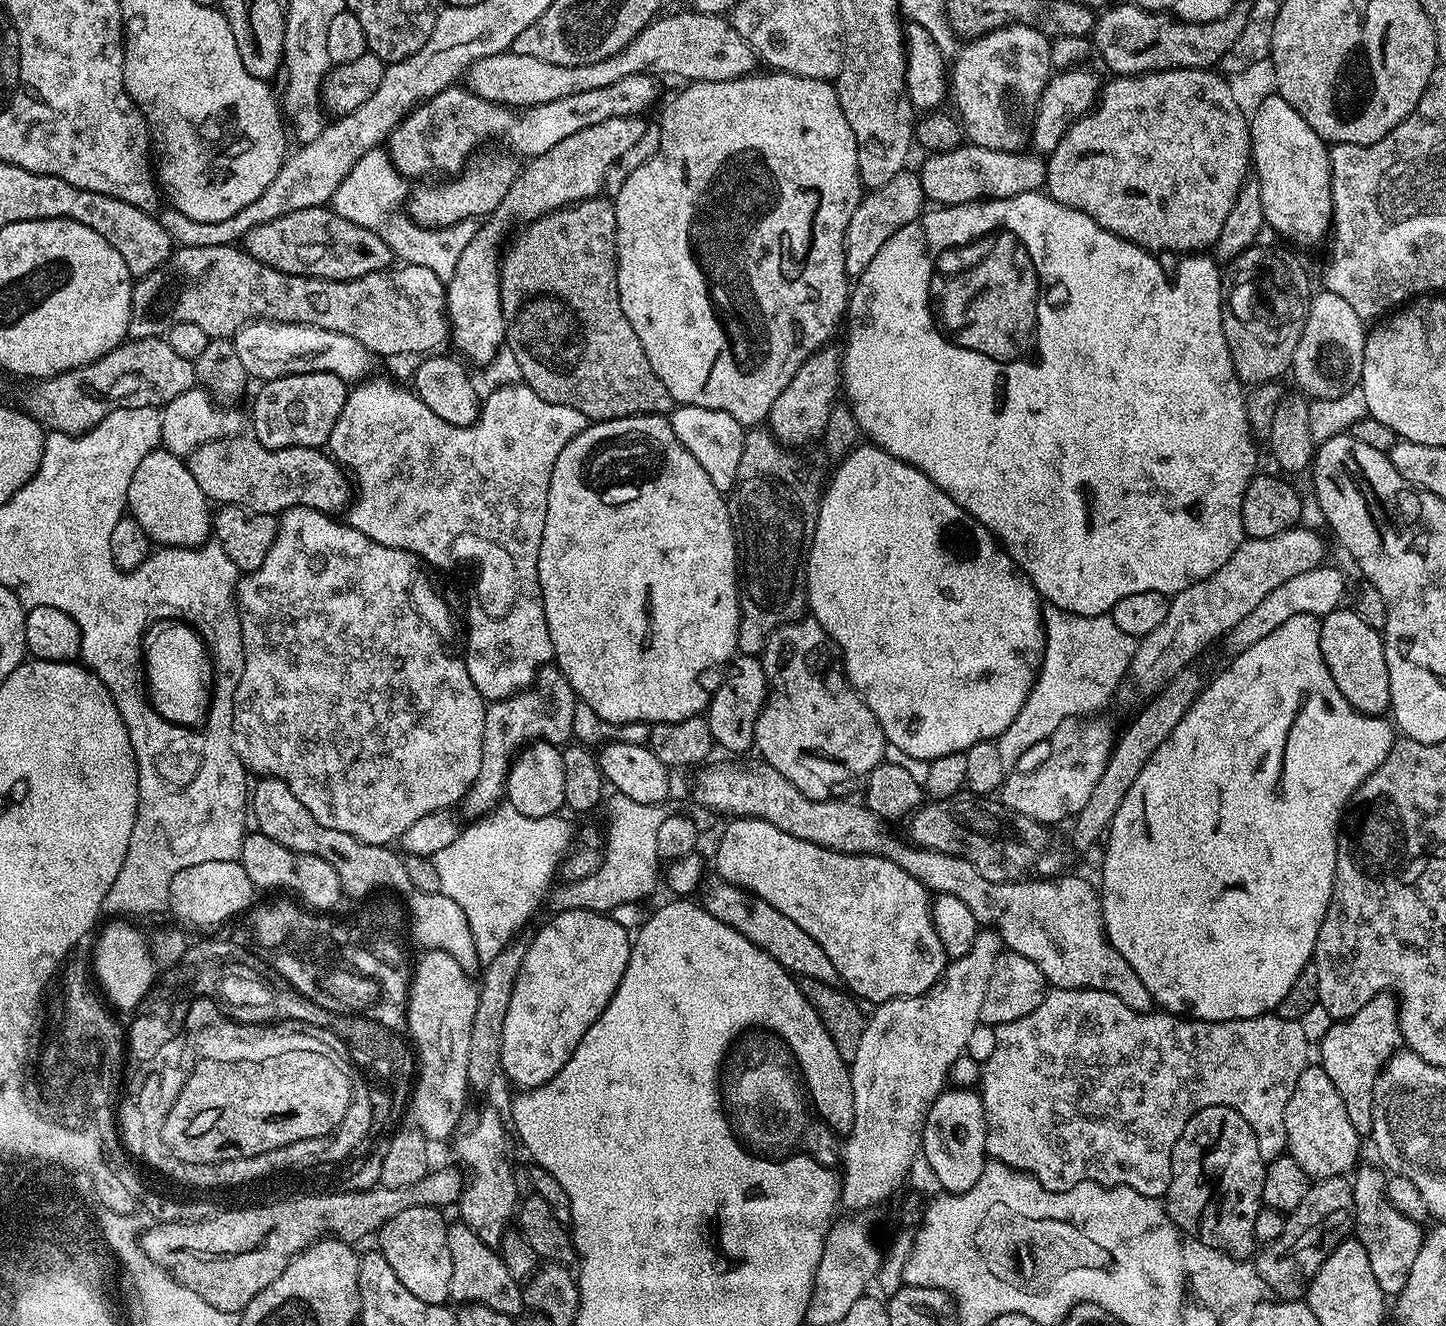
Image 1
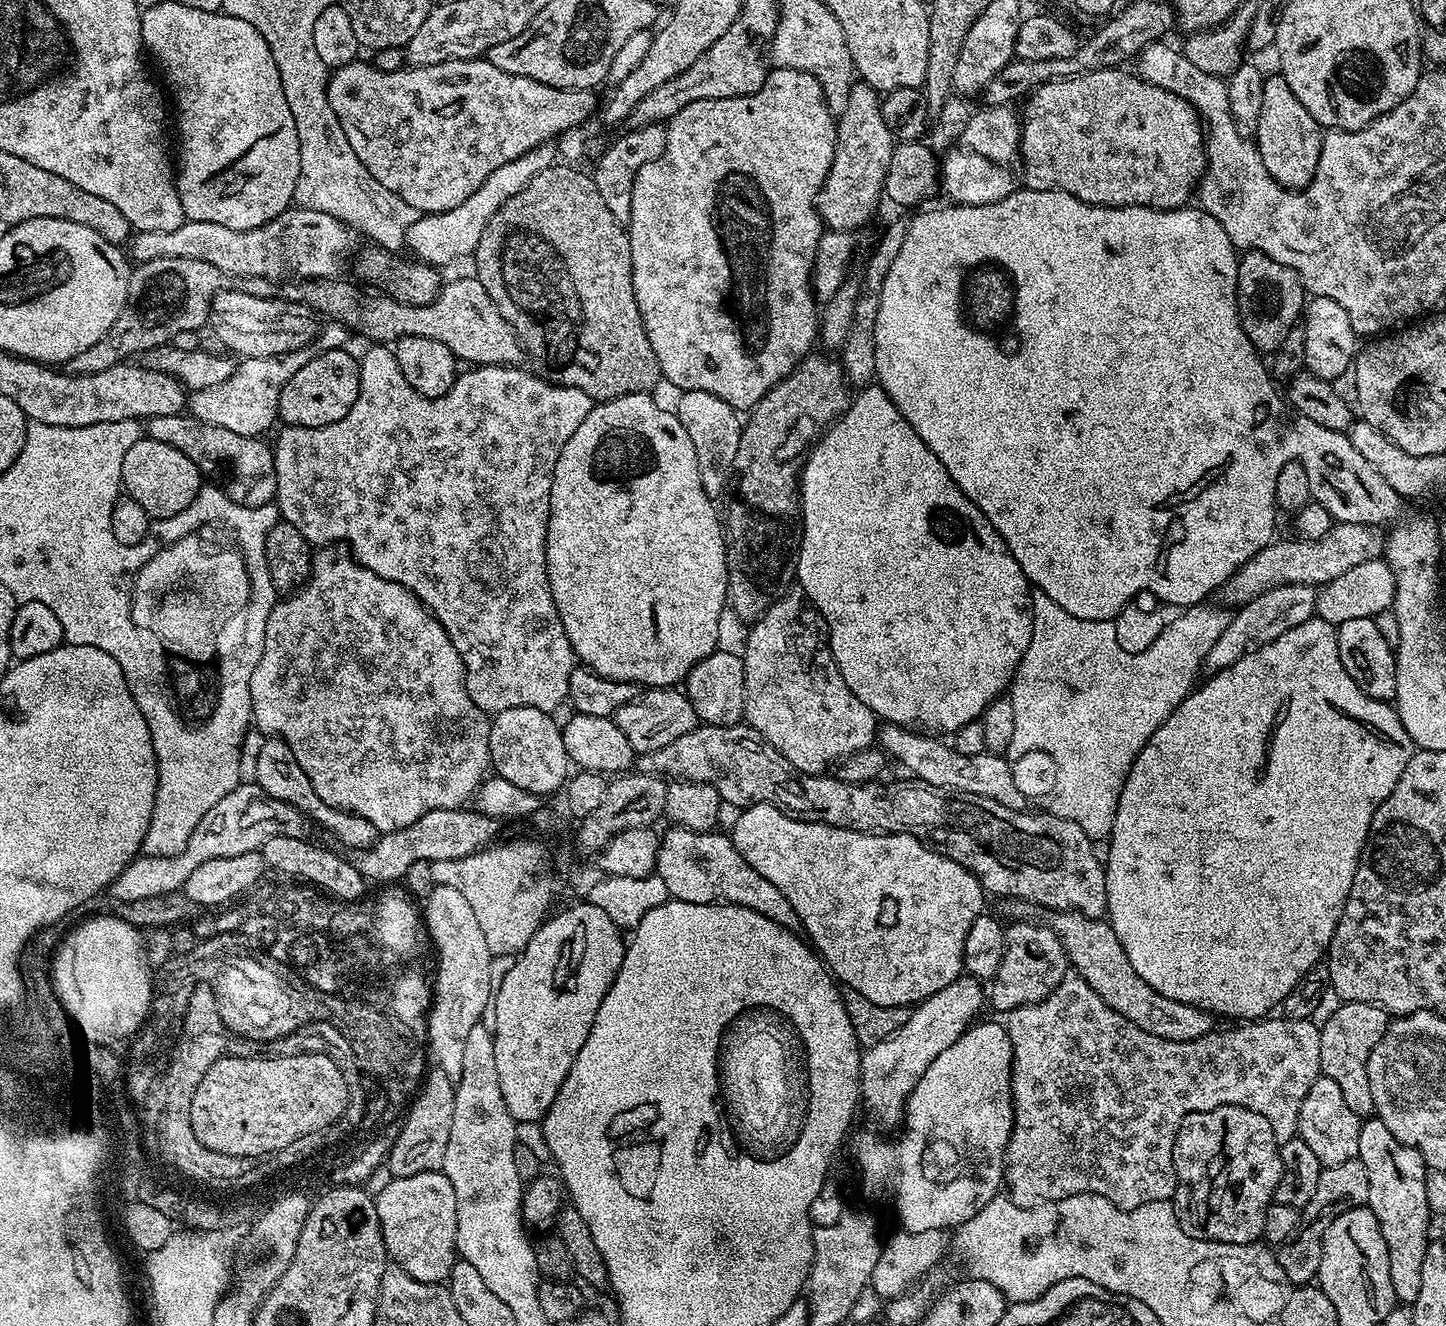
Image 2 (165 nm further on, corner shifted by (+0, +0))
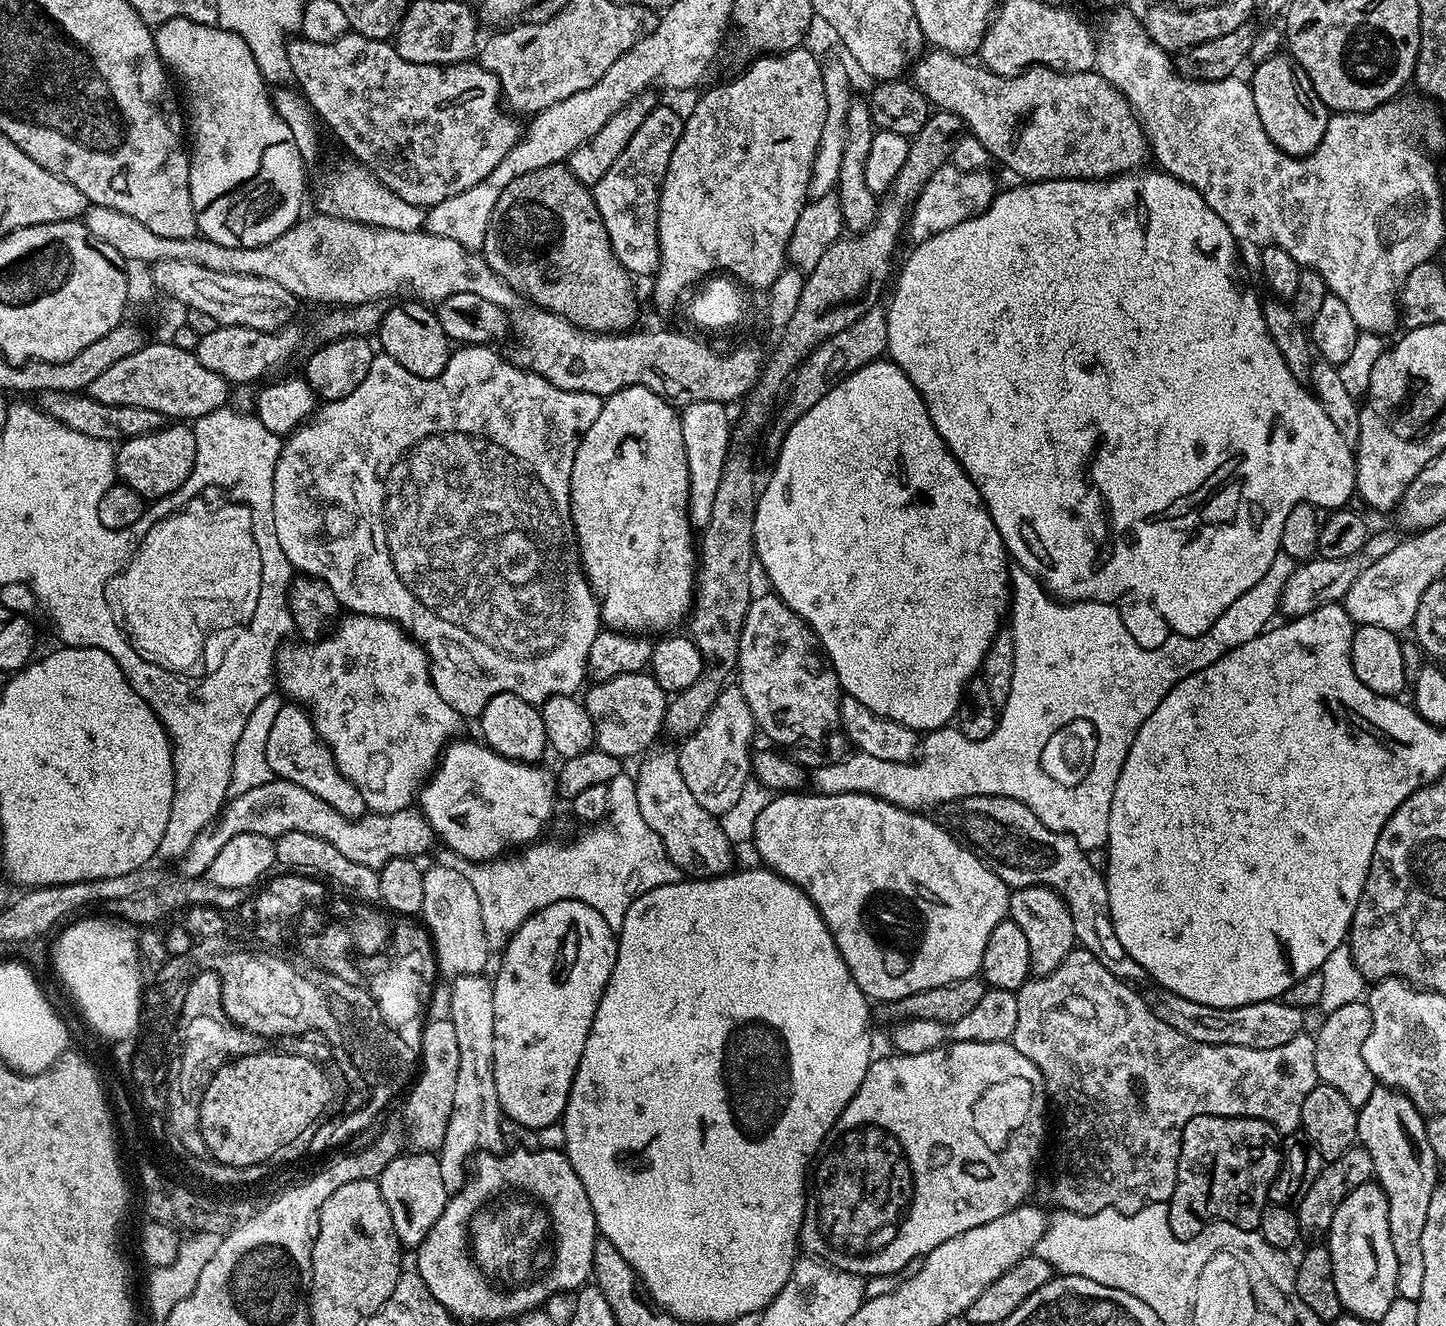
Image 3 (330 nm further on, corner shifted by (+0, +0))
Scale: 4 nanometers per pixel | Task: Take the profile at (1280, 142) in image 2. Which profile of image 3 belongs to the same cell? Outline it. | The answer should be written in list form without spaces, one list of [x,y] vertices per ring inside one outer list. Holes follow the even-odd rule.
[[[1288,54],[1268,57],[1251,71],[1254,110],[1258,110],[1262,130],[1266,130],[1270,142],[1288,156],[1309,156],[1322,142],[1330,115],[1329,108],[1312,91],[1310,78]]]

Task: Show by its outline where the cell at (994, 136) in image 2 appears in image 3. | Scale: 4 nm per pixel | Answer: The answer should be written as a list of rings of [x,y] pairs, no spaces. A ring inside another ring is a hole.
[[[948,162],[926,182],[920,197],[910,208],[906,221],[907,235],[912,235],[913,241],[919,242],[942,230],[950,230],[950,226],[958,226],[958,222],[985,212],[997,195],[998,187],[988,170],[964,172]]]

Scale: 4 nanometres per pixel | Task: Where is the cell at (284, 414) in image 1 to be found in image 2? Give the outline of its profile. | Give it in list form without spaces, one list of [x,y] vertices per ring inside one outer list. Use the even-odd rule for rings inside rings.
[[[347,347],[331,348],[325,352],[317,351],[312,360],[306,362],[306,366],[302,366],[302,370],[298,370],[298,374],[290,378],[290,382],[286,382],[280,399],[279,419],[285,420],[283,423],[287,427],[317,428],[318,426],[330,426],[330,422],[338,422],[338,418],[346,418],[350,406],[354,406],[358,398],[360,389],[360,361],[355,355],[352,357],[348,351]]]

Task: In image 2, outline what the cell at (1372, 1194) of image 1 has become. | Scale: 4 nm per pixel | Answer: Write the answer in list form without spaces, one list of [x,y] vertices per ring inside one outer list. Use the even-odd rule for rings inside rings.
[[[1368,1118],[1361,1123],[1358,1134],[1358,1159],[1366,1166],[1366,1178],[1370,1178],[1370,1194],[1367,1207],[1372,1209],[1374,1218],[1378,1218],[1378,1226],[1382,1230],[1382,1238],[1386,1240],[1386,1254],[1390,1262],[1390,1286],[1394,1286],[1394,1294],[1401,1305],[1411,1306],[1418,1298],[1421,1289],[1422,1262],[1430,1243],[1428,1237],[1428,1219],[1430,1213],[1426,1202],[1426,1174],[1429,1169],[1424,1159],[1410,1146],[1398,1142],[1390,1130],[1379,1118]]]

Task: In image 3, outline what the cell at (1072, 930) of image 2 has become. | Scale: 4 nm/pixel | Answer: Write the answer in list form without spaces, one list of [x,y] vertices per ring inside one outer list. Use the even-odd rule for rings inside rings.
[[[1156,990],[1150,996],[1150,1003],[1154,1014],[1158,1014],[1166,1026],[1174,1026],[1174,1030],[1186,1034],[1186,1038],[1194,1038],[1194,1042],[1206,1042],[1214,1046],[1274,1050],[1274,1046],[1286,1046],[1290,1038],[1305,1031],[1305,1009],[1286,1006],[1280,998],[1250,1002],[1246,1006],[1202,1006],[1202,1002],[1190,1002],[1190,998],[1182,998],[1182,994]]]

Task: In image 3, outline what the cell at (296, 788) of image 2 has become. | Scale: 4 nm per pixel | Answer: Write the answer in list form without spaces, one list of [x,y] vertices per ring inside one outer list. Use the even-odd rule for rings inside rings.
[[[285,702],[282,710],[278,710],[266,741],[266,762],[270,762],[273,777],[294,782],[294,786],[302,786],[302,790],[310,790],[310,794],[318,794],[322,802],[334,806],[334,810],[346,814],[346,818],[357,820],[359,816],[365,815],[364,799],[362,794],[358,794],[358,786],[354,786],[354,782],[350,782],[340,772],[332,752],[316,733],[307,708],[295,702]]]

